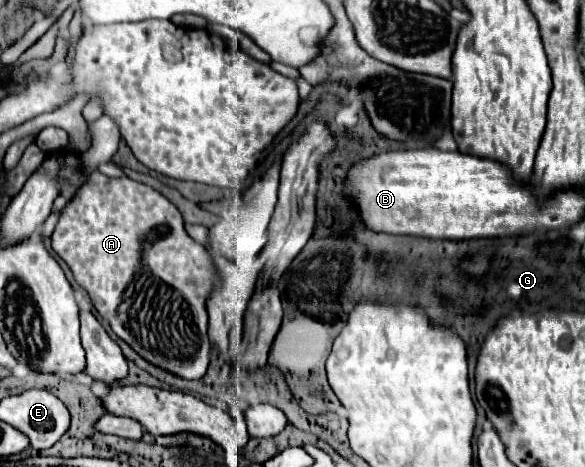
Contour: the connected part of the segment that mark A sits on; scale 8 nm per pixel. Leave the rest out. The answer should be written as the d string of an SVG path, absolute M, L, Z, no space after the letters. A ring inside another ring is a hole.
M96 170L96 172L92 172L88 176L88 180L80 188L78 196L66 204L66 208L64 208L64 212L62 212L62 216L60 216L58 224L56 224L56 230L52 234L52 248L72 268L76 282L90 294L92 304L96 306L100 316L108 320L112 332L118 338L126 340L130 344L130 348L134 348L142 358L146 358L148 362L152 362L152 364L156 364L156 366L160 366L160 368L164 368L168 372L174 372L178 376L182 376L182 378L188 378L188 380L196 380L196 378L202 378L206 374L212 346L210 346L210 340L208 340L208 334L206 334L208 312L206 312L204 304L206 304L206 298L208 298L208 294L212 292L212 286L214 286L214 266L212 266L212 260L210 260L208 252L186 234L182 216L180 216L178 208L170 200L166 200L160 192L152 190L146 184L134 182L134 180L126 178L126 176L122 176L122 178L108 178L108 176L104 176L104 174L100 174Z

